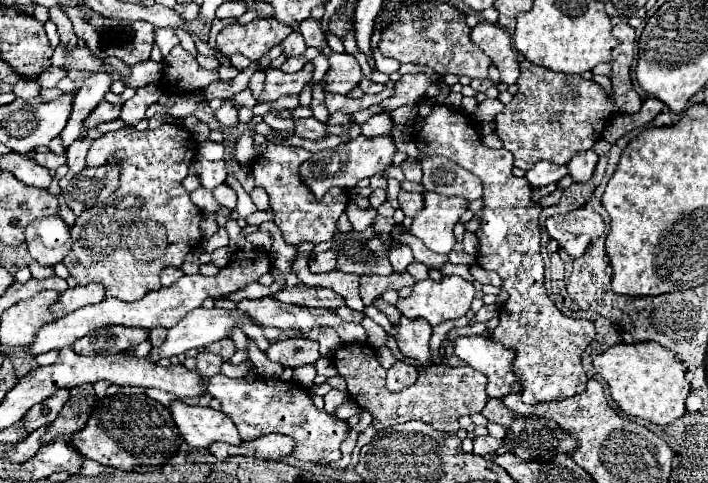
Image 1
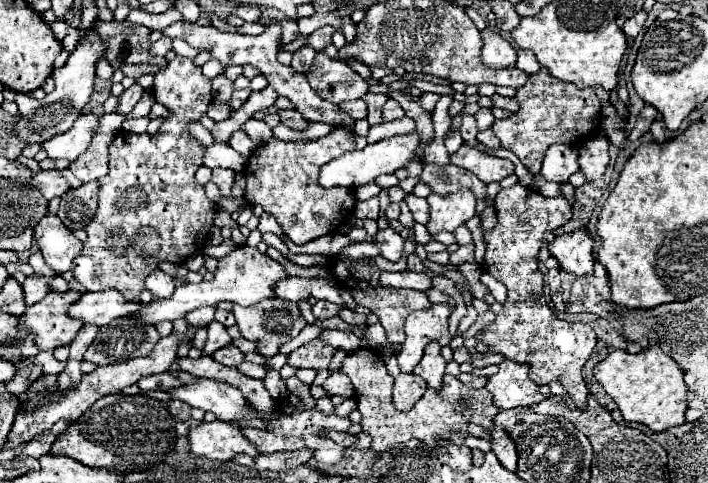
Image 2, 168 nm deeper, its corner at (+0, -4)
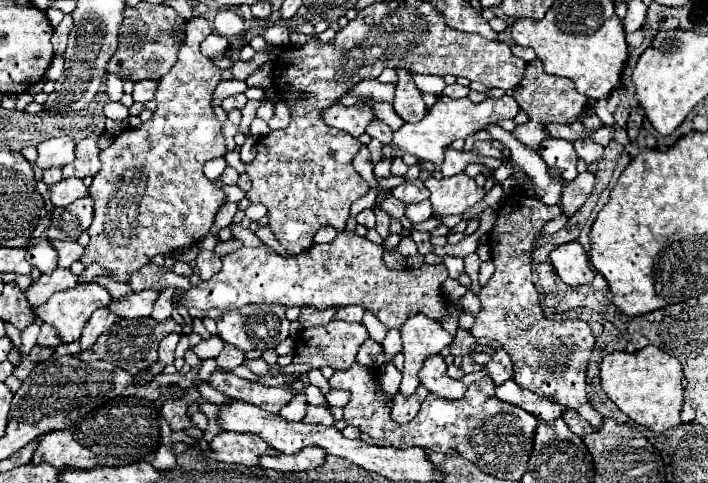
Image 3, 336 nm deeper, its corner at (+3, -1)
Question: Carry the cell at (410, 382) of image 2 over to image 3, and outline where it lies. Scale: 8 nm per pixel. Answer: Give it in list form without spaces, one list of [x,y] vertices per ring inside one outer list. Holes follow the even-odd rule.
[[[419,385],[419,387],[415,389],[415,395],[409,395],[409,397],[395,393],[395,397],[393,397],[393,407],[391,407],[391,417],[393,417],[397,423],[407,423],[407,421],[411,421],[411,419],[417,415],[417,411],[419,411],[419,407],[421,407],[421,403],[423,403],[423,399],[425,399],[427,395],[429,395],[429,391],[427,391],[423,385]]]

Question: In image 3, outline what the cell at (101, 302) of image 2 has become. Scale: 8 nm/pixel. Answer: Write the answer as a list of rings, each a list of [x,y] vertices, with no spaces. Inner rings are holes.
[[[157,291],[129,293],[125,297],[113,299],[111,305],[107,305],[107,309],[115,311],[119,317],[149,317],[157,295],[159,295]]]

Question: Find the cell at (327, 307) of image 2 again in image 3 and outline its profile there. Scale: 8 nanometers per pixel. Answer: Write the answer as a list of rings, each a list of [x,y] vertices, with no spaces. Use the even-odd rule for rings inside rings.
[[[305,307],[301,311],[301,317],[299,317],[299,323],[303,327],[311,327],[311,325],[325,325],[327,321],[333,319],[335,315],[335,307],[327,307],[327,311],[319,311],[317,307]]]

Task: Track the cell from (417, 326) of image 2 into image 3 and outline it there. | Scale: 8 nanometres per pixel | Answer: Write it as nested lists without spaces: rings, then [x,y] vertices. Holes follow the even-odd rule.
[[[419,313],[405,321],[405,325],[401,327],[401,339],[405,367],[399,391],[403,395],[411,395],[419,385],[417,373],[423,367],[423,361],[433,353],[441,353],[441,349],[447,347],[453,341],[453,337],[441,327],[441,323]]]

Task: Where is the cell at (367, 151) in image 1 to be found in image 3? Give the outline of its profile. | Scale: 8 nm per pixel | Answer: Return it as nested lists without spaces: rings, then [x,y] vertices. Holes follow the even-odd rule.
[[[441,95],[437,103],[429,109],[429,113],[419,123],[405,123],[401,129],[393,133],[393,145],[399,147],[405,153],[411,153],[419,159],[433,161],[437,167],[443,163],[443,149],[449,147],[455,139],[465,139],[467,135],[487,127],[489,123],[497,123],[499,119],[513,119],[519,111],[519,105],[513,97],[503,95],[501,99],[485,99],[481,103],[471,103],[465,99],[451,99],[447,95]]]

